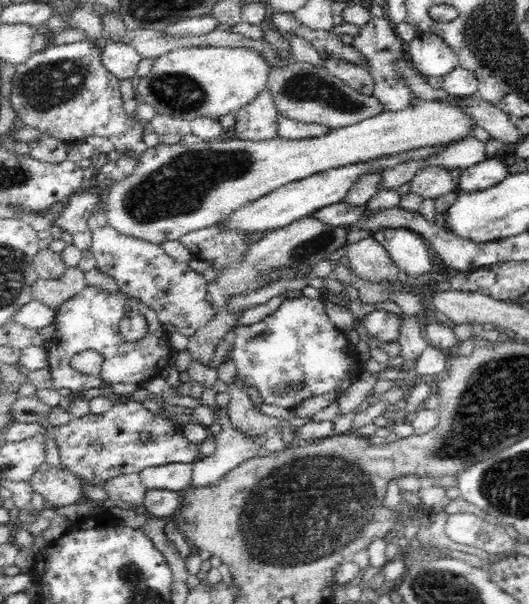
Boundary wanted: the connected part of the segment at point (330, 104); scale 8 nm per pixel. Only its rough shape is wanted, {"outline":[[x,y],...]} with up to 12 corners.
{"outline":[[322,64],[271,68],[277,112],[331,130],[385,112]]}

